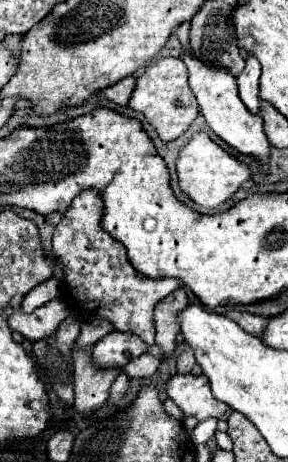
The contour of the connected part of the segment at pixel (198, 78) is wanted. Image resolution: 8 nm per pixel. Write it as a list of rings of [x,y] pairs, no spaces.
[[[184,51],[180,55],[180,59],[186,63],[188,71],[190,71],[190,89],[198,99],[198,105],[202,109],[202,115],[206,117],[208,127],[228,145],[232,145],[236,151],[240,153],[248,153],[252,157],[258,157],[260,161],[268,159],[268,151],[270,151],[270,143],[264,135],[262,129],[262,119],[254,113],[250,113],[244,103],[238,97],[238,85],[236,85],[236,77],[224,67],[216,67],[216,65],[208,65],[204,61],[200,61],[198,57],[194,57],[190,51]]]

